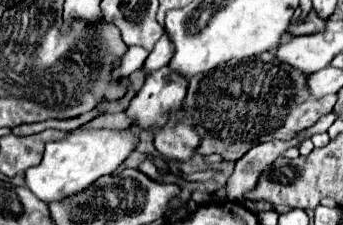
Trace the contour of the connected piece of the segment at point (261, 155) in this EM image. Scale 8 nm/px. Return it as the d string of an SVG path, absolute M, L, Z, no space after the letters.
M293 138L290 141L274 141L274 143L260 143L258 147L252 147L250 153L236 161L236 169L230 175L226 183L226 195L228 201L244 203L244 195L250 193L250 189L256 187L258 179L262 177L262 171L270 167L280 155L284 155L290 147L298 147L302 140Z

